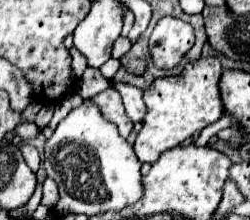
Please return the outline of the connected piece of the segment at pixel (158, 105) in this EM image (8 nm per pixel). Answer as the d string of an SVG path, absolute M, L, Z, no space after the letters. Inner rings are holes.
M201 57L197 61L189 61L181 75L169 75L155 79L149 89L145 89L147 115L143 119L143 129L135 141L135 153L141 163L153 163L159 155L179 143L191 139L197 131L217 121L223 115L223 101L219 95L219 79L221 79L221 61L219 57Z

